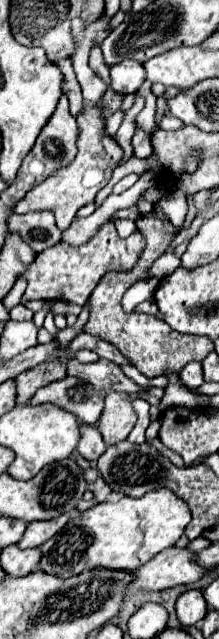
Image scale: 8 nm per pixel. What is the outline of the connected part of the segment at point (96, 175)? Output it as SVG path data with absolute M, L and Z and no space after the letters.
M83 106L83 110L77 114L77 122L81 124L77 156L73 158L71 164L67 164L65 168L57 168L45 182L31 188L27 192L27 196L17 204L17 214L35 212L35 210L53 210L57 226L61 230L65 230L71 224L71 220L75 218L77 210L81 206L93 202L95 194L103 186L107 186L107 182L111 180L113 170L117 168L117 164L123 158L123 150L113 136L105 134L105 116L103 116L101 108L99 106Z

